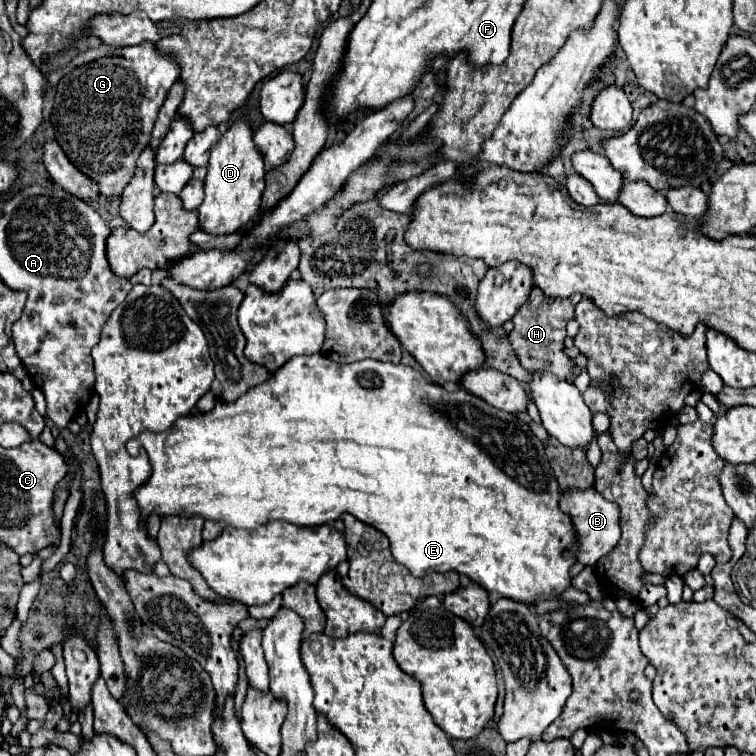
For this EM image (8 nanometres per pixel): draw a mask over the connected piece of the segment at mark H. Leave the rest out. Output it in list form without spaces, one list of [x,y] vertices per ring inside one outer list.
[[[535,287],[529,299],[525,301],[525,305],[521,305],[521,309],[515,313],[513,317],[515,327],[509,333],[509,339],[521,365],[527,371],[553,373],[559,379],[567,379],[573,373],[575,361],[565,353],[563,339],[565,339],[565,325],[573,317],[573,309],[577,301],[579,301],[579,295],[567,297],[567,299],[551,299],[551,297],[545,297],[541,289]]]

